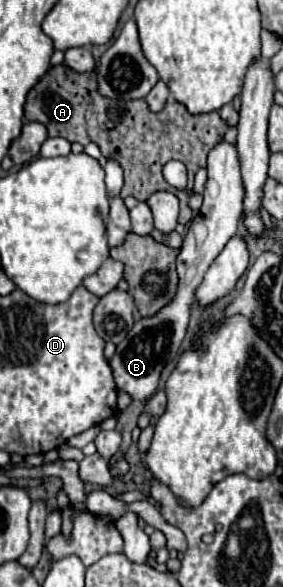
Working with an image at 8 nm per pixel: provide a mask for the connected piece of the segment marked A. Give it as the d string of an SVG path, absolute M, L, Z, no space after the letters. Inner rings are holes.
M66 64L52 66L28 92L24 104L24 118L46 126L48 136L62 136L68 142L88 142L98 144L106 158L118 160L124 168L124 186L120 196L134 196L138 200L148 200L158 190L168 190L180 200L180 224L192 220L192 210L188 206L188 194L166 184L162 176L162 166L168 160L180 160L188 168L188 190L192 190L194 174L206 166L206 154L218 140L224 138L228 124L218 112L190 114L184 104L170 100L162 112L148 110L144 100L114 100L98 92L96 72L76 72Z

